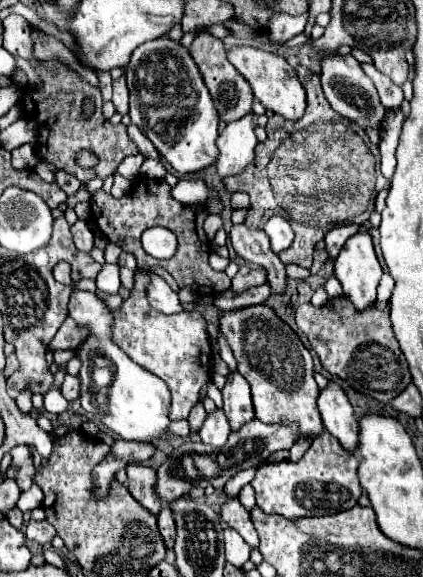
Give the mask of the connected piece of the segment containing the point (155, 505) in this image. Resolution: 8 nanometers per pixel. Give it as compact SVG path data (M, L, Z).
M130 463L126 467L126 475L128 475L128 491L136 497L136 501L146 507L152 513L158 513L160 509L160 501L152 491L152 485L156 481L156 471L148 465L140 465L140 463Z

